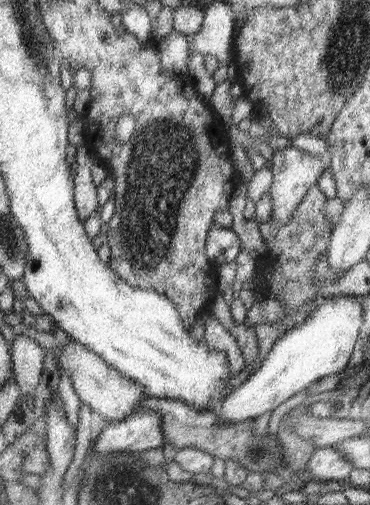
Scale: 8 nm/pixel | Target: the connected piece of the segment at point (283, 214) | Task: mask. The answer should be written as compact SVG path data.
M289 146L285 149L278 149L278 151L275 152L272 164L274 182L269 189L272 209L270 222L275 222L277 225L287 225L287 221L291 219L291 215L295 213L295 209L303 203L307 192L315 183L318 183L322 174L329 169L329 160L327 155L311 155L306 151Z

